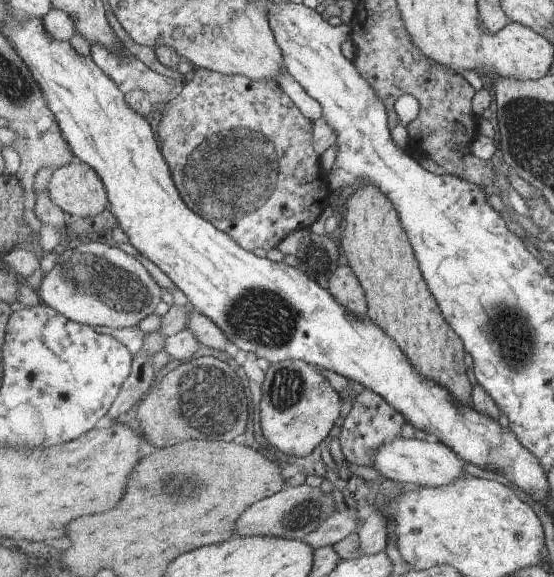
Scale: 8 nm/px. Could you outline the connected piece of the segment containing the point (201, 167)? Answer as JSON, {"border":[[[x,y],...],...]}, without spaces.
{"border":[[[198,68],[194,71],[192,78],[184,82],[179,92],[164,100],[160,109],[161,119],[157,137],[162,145],[162,153],[173,172],[174,181],[176,181],[181,195],[185,198],[185,202],[198,215],[211,220],[218,229],[231,235],[238,242],[238,245],[250,252],[254,251],[254,249],[270,251],[270,249],[277,248],[292,232],[310,227],[320,217],[322,211],[326,207],[330,207],[332,193],[331,184],[329,183],[330,179],[323,171],[320,161],[321,155],[314,151],[314,141],[312,139],[313,123],[300,113],[300,109],[280,89],[276,81],[254,81],[254,79],[242,74],[226,75],[222,72]]]}

